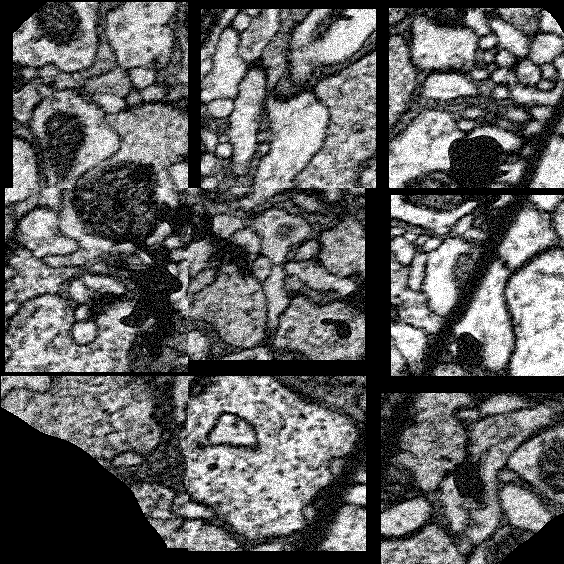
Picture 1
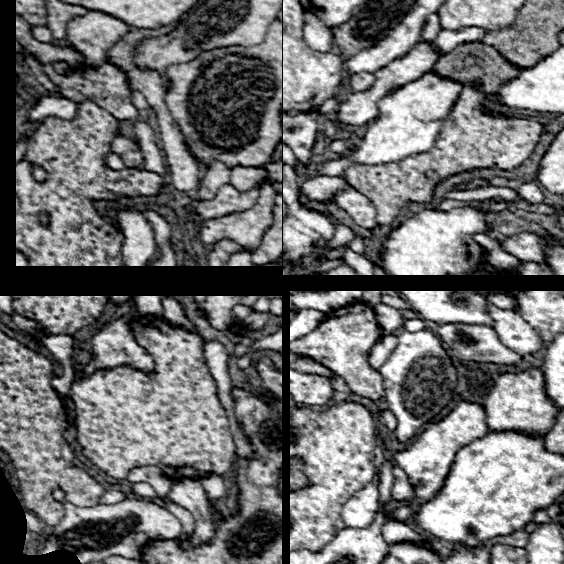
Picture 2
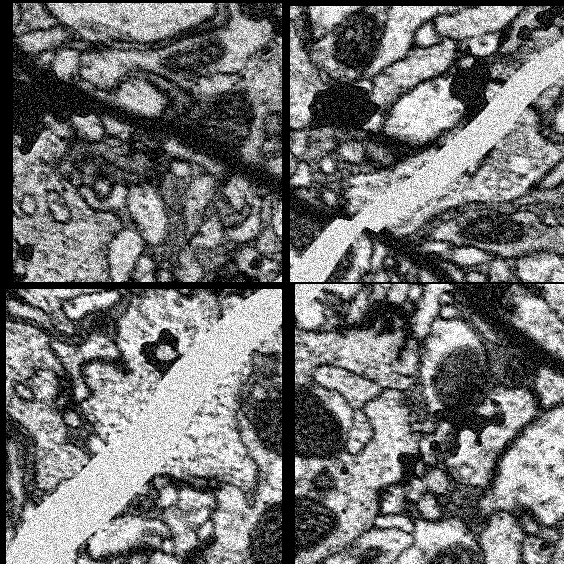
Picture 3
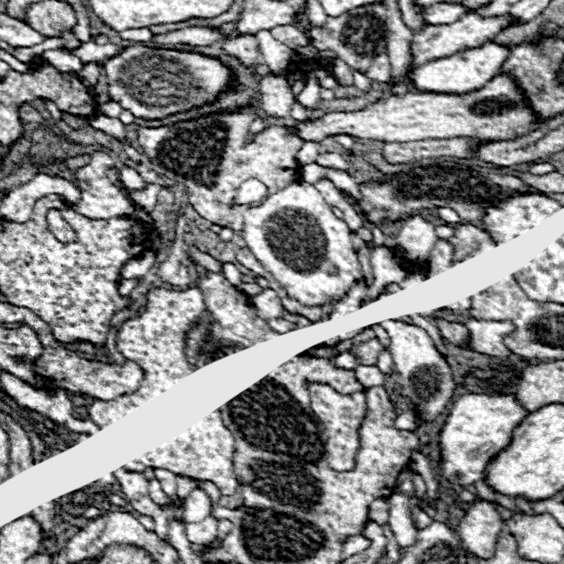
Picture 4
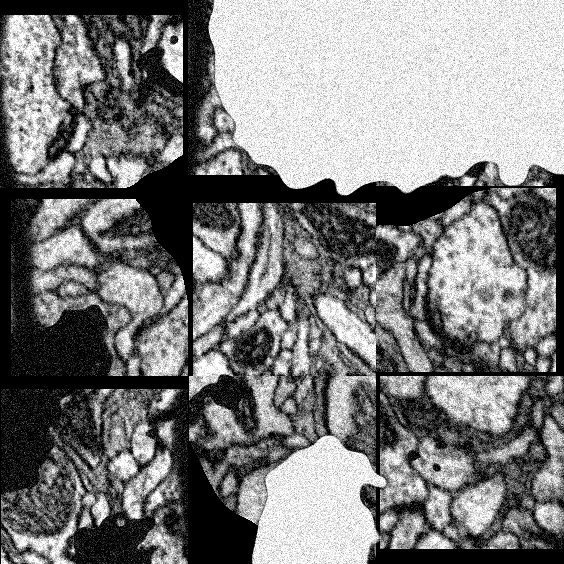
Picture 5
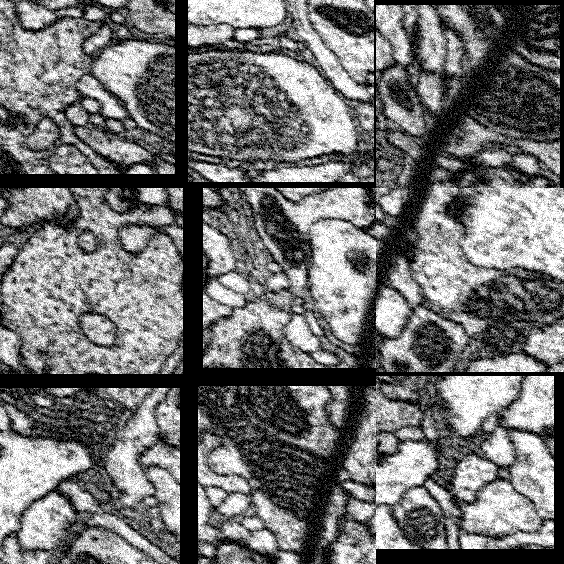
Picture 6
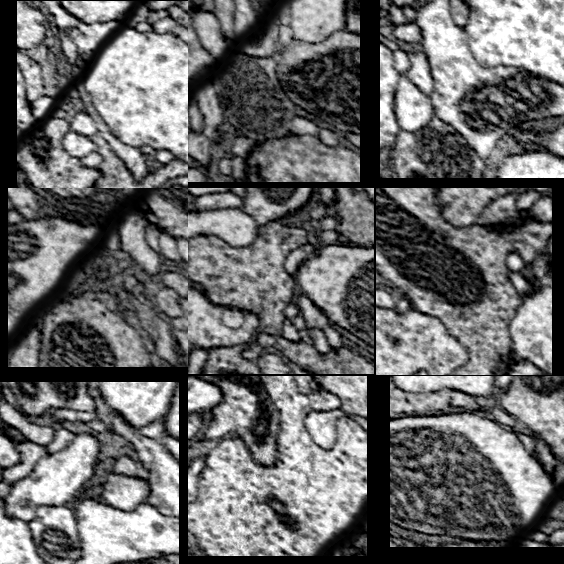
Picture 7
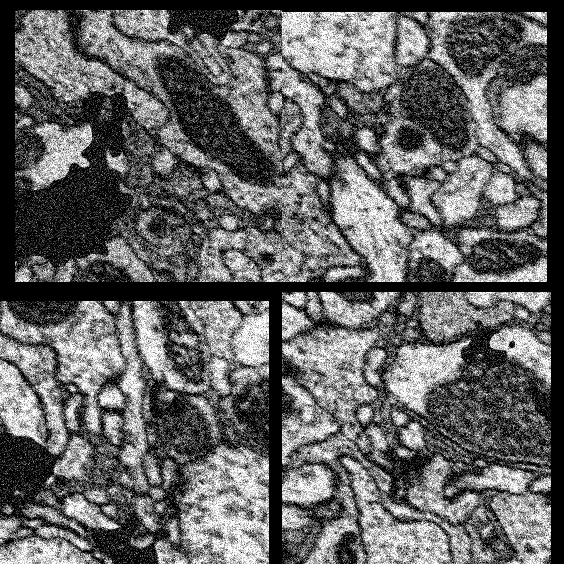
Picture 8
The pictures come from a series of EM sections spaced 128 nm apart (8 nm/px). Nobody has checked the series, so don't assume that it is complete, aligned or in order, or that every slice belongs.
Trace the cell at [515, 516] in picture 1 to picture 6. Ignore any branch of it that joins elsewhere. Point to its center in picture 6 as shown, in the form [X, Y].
[383, 484]

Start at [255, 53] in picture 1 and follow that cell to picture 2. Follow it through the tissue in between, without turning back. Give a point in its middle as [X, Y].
[446, 40]

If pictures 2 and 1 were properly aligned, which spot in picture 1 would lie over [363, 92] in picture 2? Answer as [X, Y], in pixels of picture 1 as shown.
[242, 106]

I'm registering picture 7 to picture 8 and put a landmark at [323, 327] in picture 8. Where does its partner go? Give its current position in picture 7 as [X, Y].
[250, 231]

